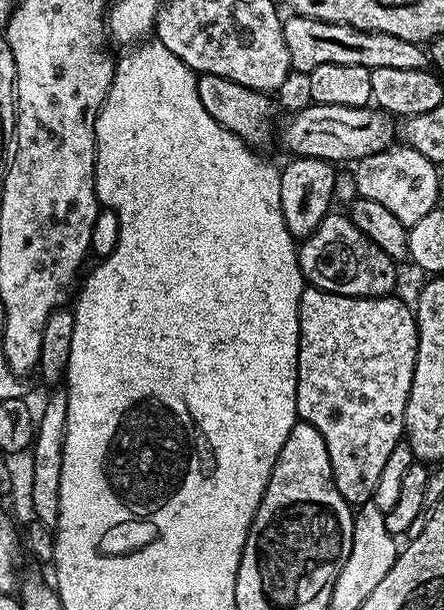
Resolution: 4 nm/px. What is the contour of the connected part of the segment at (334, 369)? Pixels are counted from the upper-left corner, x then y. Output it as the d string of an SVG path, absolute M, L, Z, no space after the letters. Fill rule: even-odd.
M306 287L304 294L299 302L299 346L297 347L297 414L304 423L315 426L315 430L319 430L319 434L323 434L323 442L327 442L327 454L331 458L331 470L333 471L333 481L339 490L339 494L351 506L358 506L363 503L372 501L375 494L375 486L379 486L379 474L383 474L383 465L387 463L387 457L391 454L391 450L395 450L395 446L402 443L405 436L405 411L407 410L407 393L409 387L413 384L413 375L415 374L415 362L417 361L417 317L414 309L409 308L401 300L396 300L396 295L388 296L344 296L343 294L335 294L334 292L324 292L318 288Z

